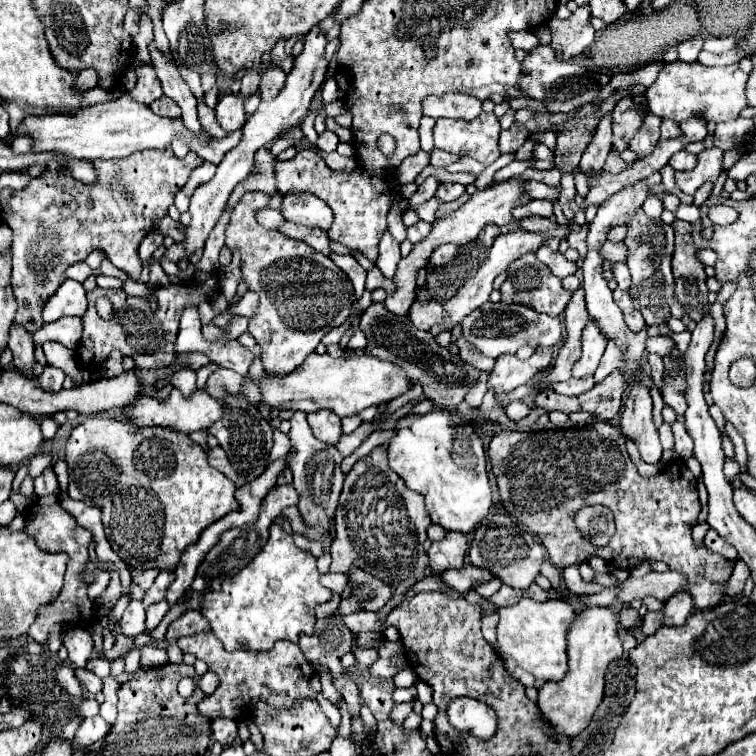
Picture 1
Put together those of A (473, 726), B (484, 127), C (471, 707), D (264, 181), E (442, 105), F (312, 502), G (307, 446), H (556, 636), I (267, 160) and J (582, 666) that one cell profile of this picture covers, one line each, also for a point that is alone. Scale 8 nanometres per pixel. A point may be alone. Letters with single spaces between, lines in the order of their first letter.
A C
B
D I
E
F G
H
J

